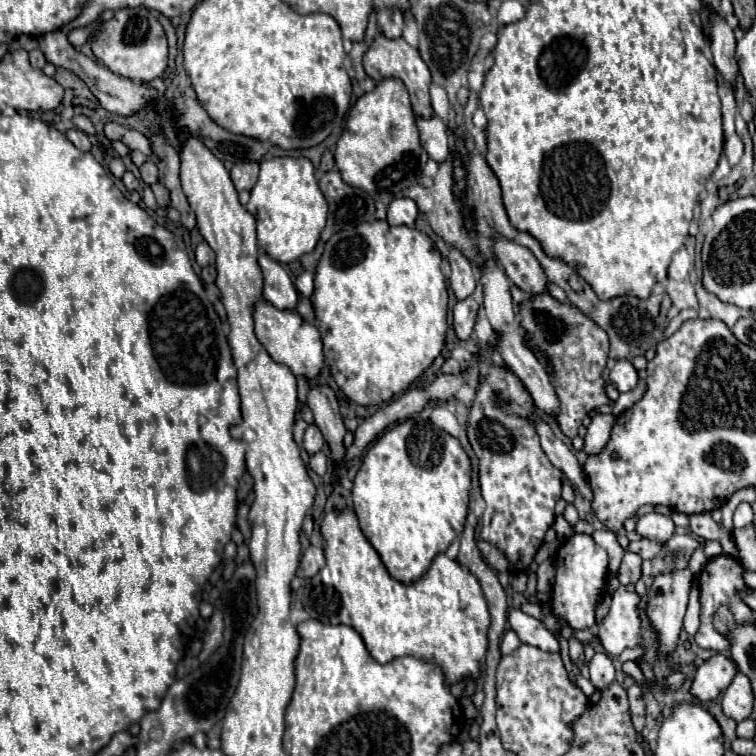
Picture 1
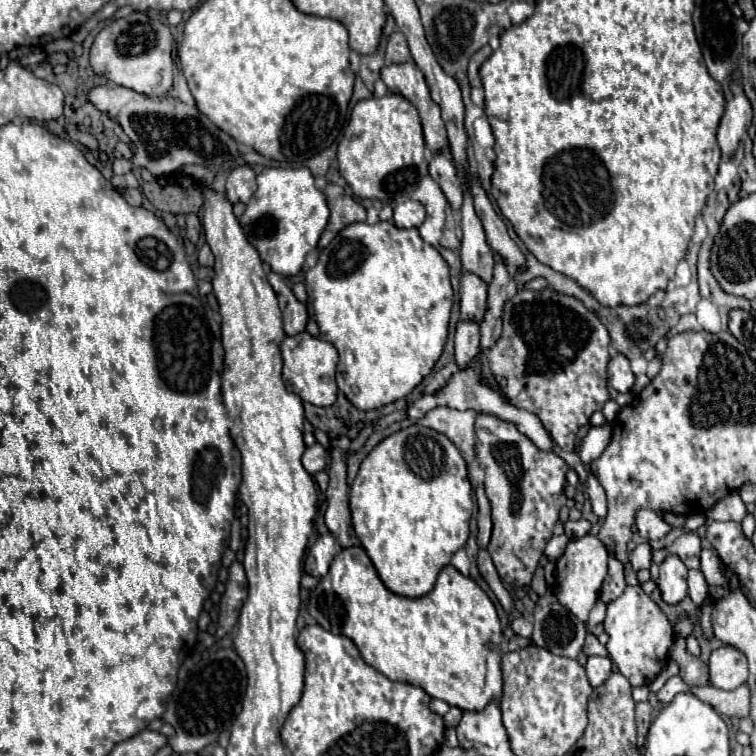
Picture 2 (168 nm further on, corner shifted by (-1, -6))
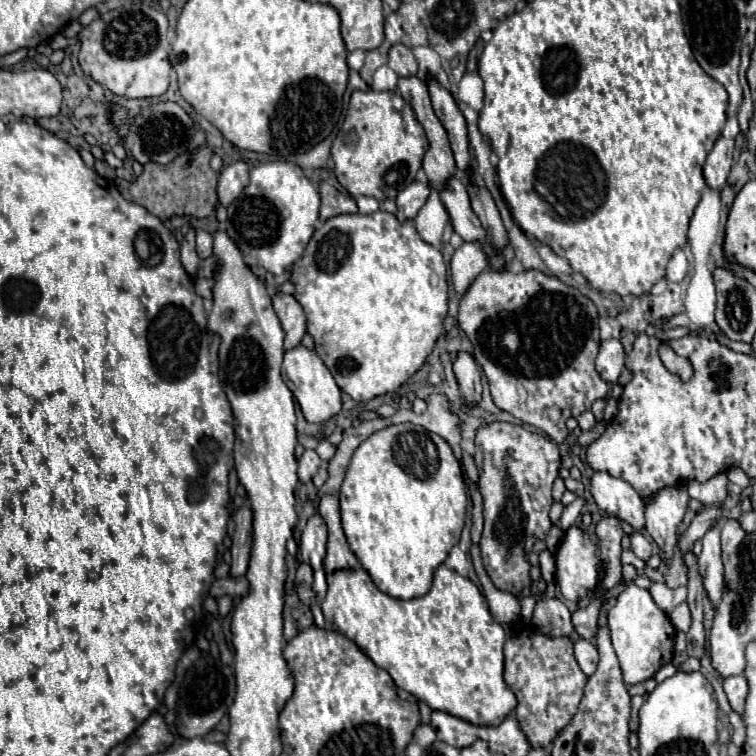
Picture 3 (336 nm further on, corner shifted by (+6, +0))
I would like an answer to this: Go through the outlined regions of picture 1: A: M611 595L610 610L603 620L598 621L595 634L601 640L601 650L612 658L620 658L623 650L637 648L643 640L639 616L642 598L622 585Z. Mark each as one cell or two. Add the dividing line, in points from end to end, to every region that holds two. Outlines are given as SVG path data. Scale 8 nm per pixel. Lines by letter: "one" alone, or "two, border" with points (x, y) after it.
A: one

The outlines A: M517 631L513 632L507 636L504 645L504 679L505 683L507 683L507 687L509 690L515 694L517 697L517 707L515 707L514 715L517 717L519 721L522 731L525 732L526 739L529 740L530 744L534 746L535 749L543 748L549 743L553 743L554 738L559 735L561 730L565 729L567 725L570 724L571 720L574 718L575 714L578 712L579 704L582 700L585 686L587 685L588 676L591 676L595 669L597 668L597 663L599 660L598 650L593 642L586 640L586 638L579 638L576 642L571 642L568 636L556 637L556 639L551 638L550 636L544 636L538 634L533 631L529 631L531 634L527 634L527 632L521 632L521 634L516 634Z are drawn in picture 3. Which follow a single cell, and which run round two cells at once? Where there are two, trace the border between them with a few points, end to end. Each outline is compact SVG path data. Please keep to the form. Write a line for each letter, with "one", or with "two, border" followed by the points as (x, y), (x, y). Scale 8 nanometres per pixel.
A: two, border (574, 644), (574, 658), (578, 663), (578, 667), (587, 677)

